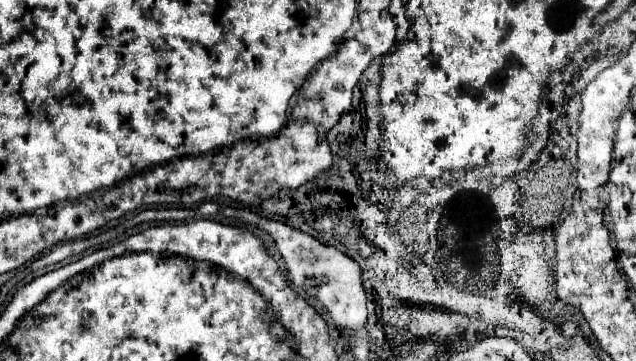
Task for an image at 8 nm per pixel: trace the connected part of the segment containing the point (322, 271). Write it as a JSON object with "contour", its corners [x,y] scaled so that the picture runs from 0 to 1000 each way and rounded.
{"contour":[[[381,582],[377,609],[409,626],[412,637],[418,637],[431,659],[437,698],[450,720],[456,776],[472,798],[481,792],[478,798],[481,814],[487,814],[487,803],[494,809],[494,820],[516,859],[528,909],[566,914],[575,898],[575,809],[569,792],[569,748],[550,709],[538,704],[535,693],[528,693],[516,676],[506,676],[503,665],[491,659],[487,648],[472,643],[472,637],[465,637],[447,615],[418,609],[418,604],[390,587],[390,582]]]}

